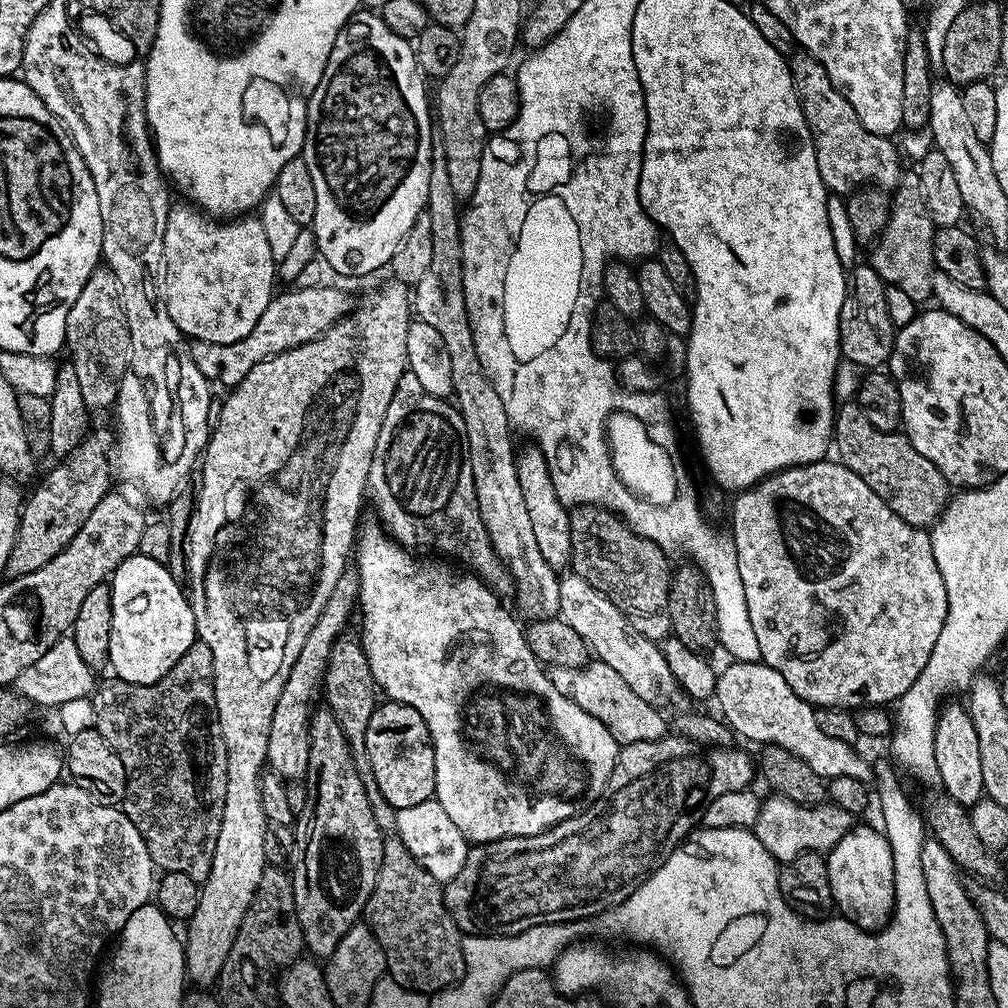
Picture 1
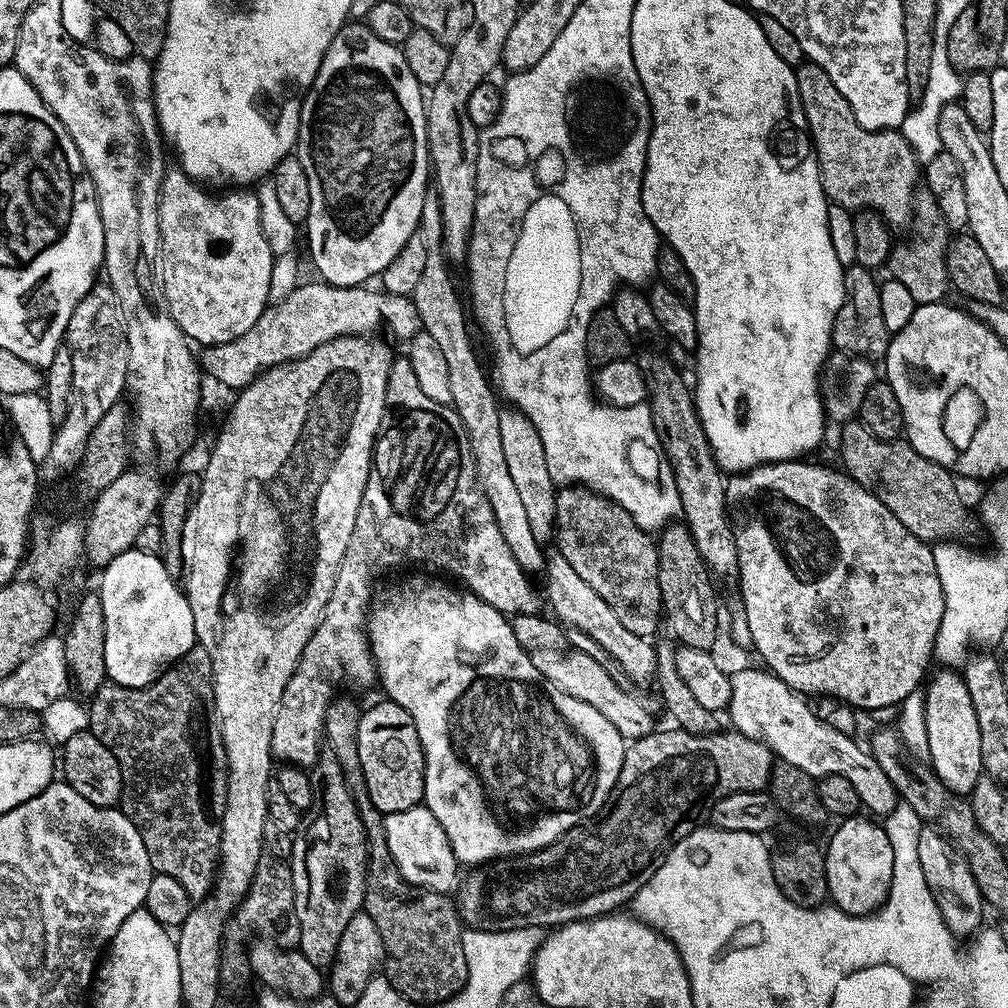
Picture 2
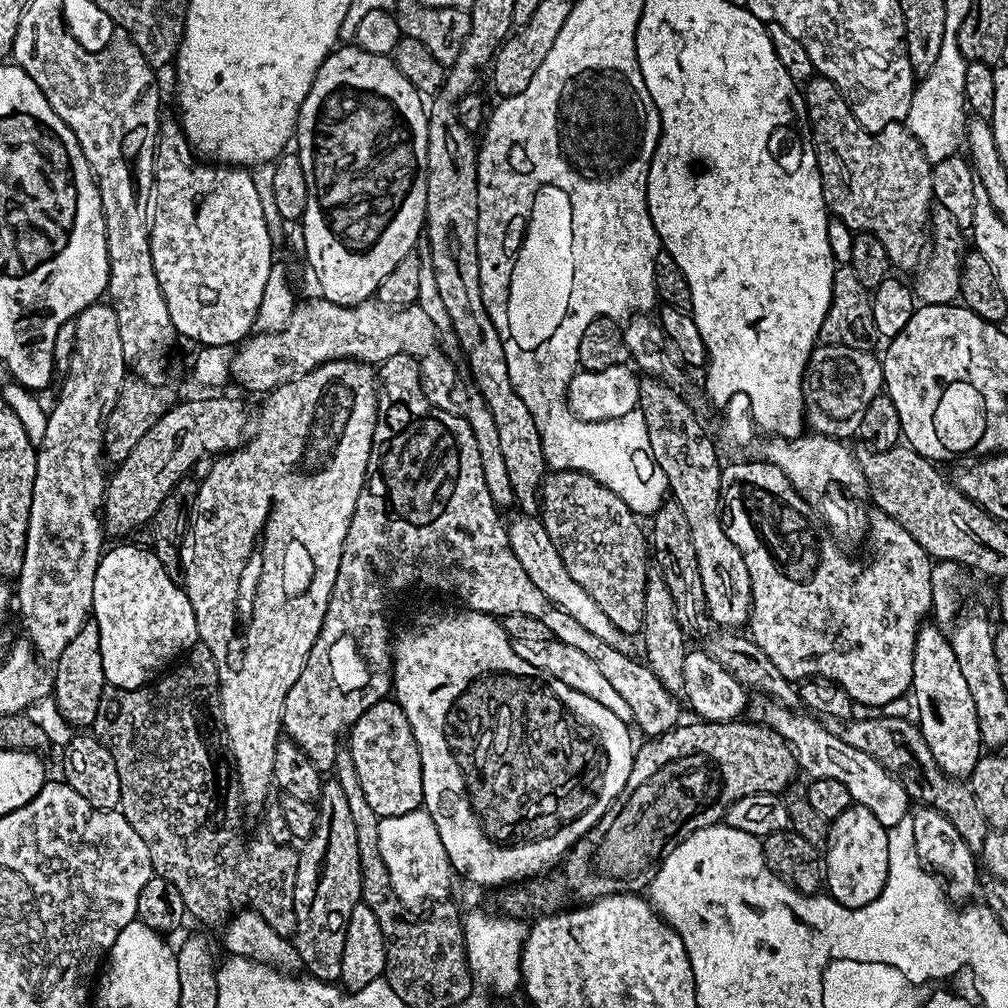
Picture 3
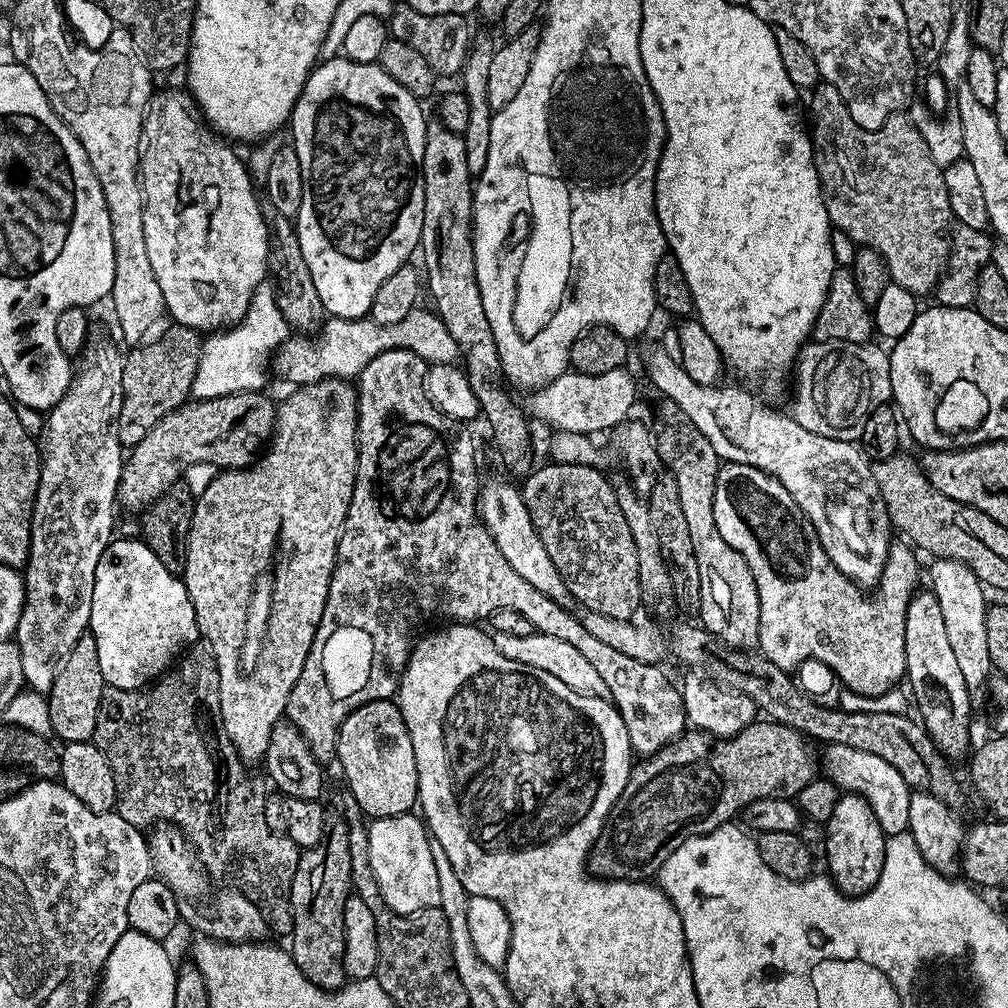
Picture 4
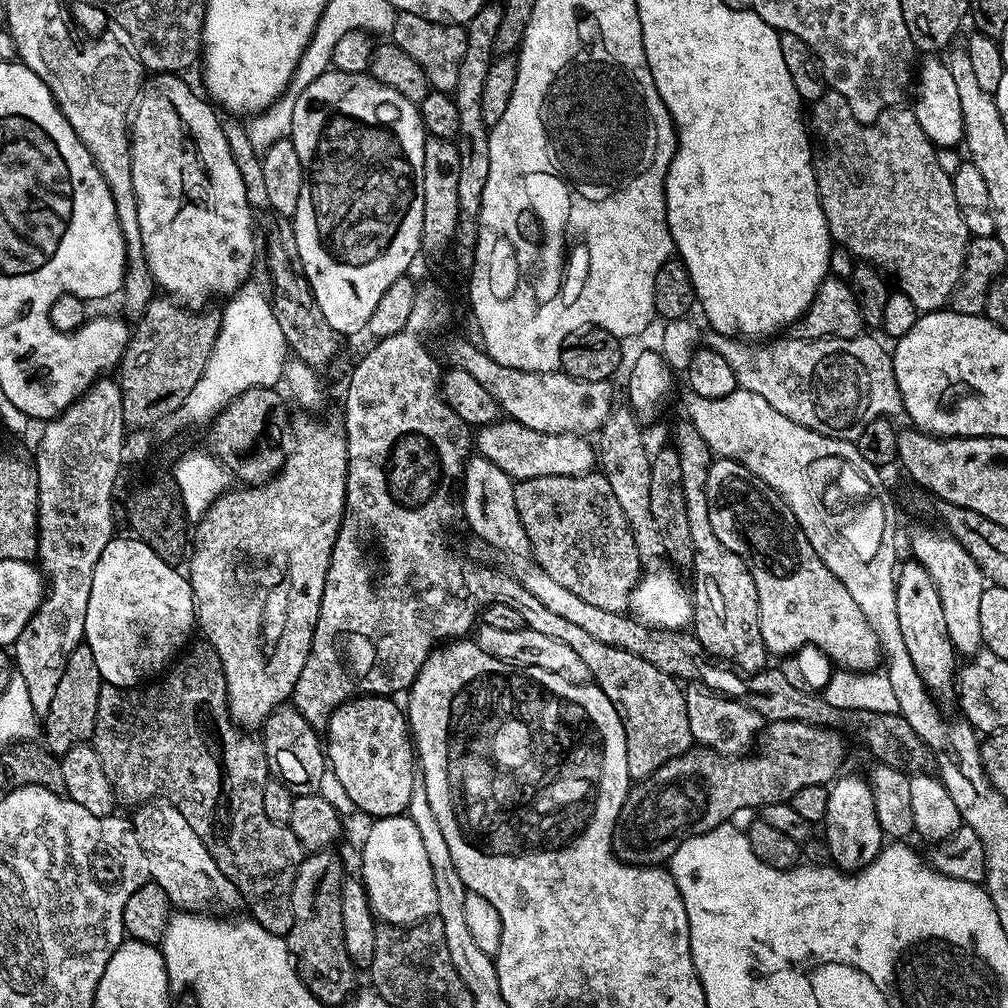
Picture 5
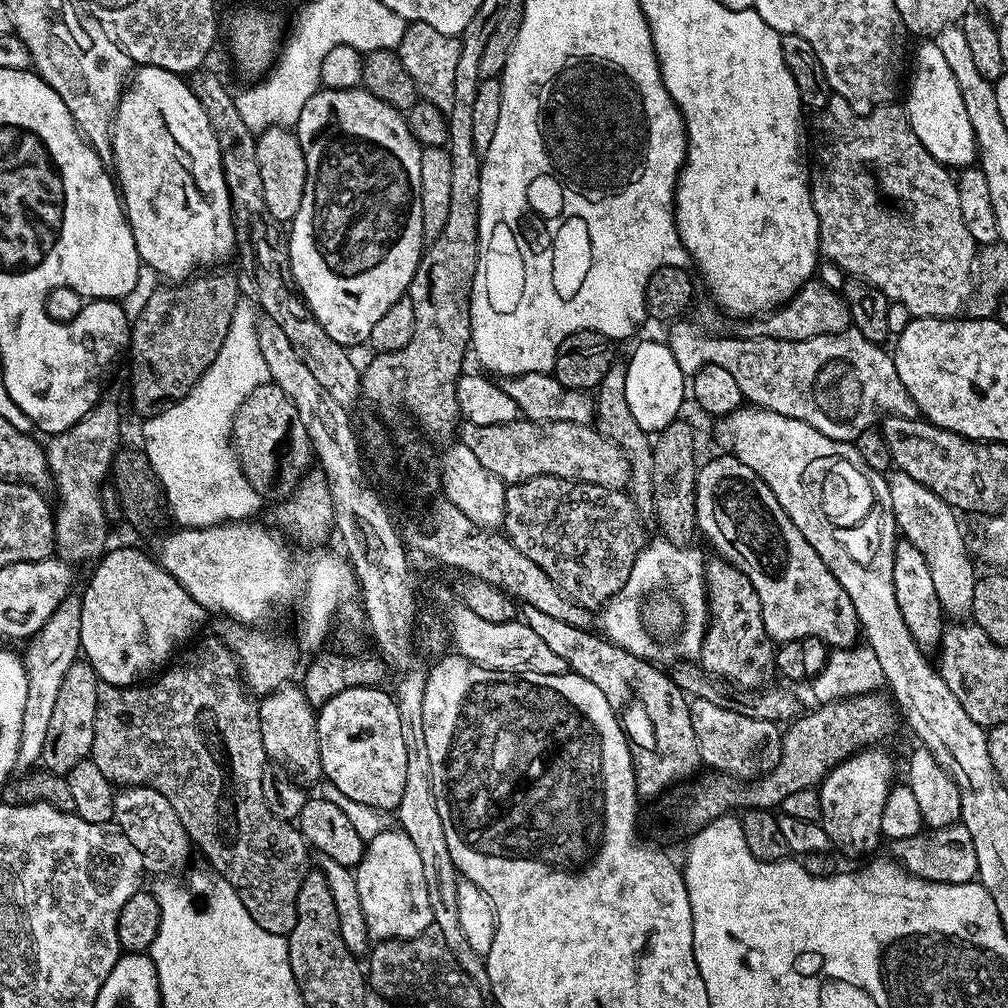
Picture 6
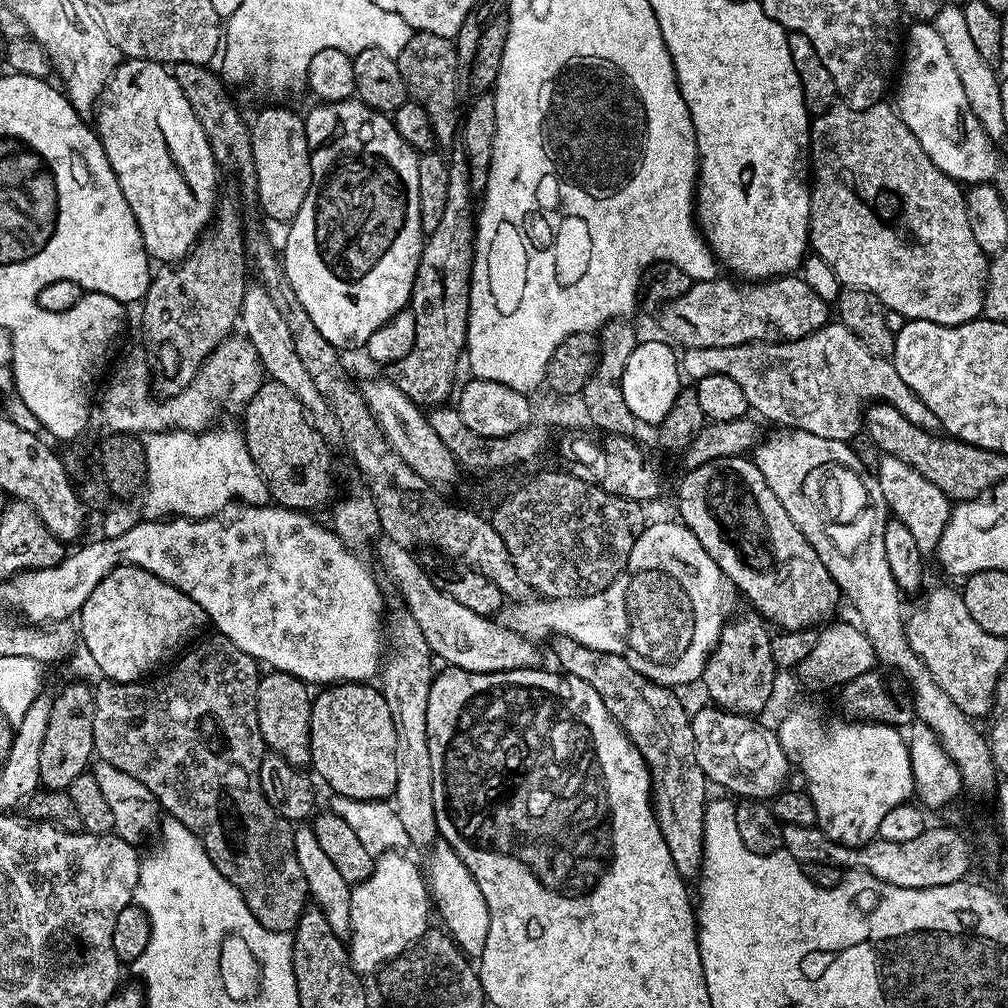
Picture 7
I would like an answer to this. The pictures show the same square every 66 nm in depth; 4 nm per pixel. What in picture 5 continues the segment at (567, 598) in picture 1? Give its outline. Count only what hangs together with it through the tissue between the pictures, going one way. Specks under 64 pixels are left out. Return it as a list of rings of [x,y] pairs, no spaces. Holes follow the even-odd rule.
[[[479,454],[469,455],[462,468],[462,488],[464,484],[464,520],[472,527],[472,532],[480,540],[485,540],[500,552],[509,552],[516,558],[524,558],[532,547],[526,538],[526,530],[518,518],[518,508],[514,502],[516,484],[494,462]]]

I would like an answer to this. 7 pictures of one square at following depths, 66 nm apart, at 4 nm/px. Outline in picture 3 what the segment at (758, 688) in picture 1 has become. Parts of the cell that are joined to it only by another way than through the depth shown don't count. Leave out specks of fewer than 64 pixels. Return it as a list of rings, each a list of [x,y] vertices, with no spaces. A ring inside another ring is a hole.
[[[764,702],[760,708],[759,719],[768,727],[774,729],[792,748],[796,762],[805,777],[817,780],[818,778],[838,778],[843,782],[846,790],[850,790],[850,798],[861,808],[868,808],[884,828],[898,826],[902,818],[910,815],[910,801],[902,782],[894,778],[870,754],[862,754],[862,750],[854,750],[854,746],[846,746],[842,738],[838,738],[824,728],[823,723],[815,715],[795,712],[792,706],[785,706],[779,702]]]

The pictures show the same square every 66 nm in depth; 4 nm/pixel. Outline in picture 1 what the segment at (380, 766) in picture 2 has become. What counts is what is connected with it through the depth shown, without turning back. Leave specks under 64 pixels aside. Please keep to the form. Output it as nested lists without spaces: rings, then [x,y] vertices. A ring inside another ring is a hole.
[[[395,702],[381,703],[370,718],[362,737],[364,752],[368,755],[368,768],[376,779],[380,796],[392,807],[399,810],[406,806],[418,806],[418,802],[433,799],[436,790],[434,778],[434,752],[430,730],[414,710]]]

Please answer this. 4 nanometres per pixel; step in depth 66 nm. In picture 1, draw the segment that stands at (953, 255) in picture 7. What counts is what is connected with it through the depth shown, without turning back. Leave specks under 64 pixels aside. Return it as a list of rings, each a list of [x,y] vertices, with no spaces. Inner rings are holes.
[[[803,50],[793,51],[788,69],[812,135],[818,174],[829,193],[852,194],[865,186],[895,189],[902,175],[901,149],[889,137],[874,134],[862,126],[858,114],[854,114],[854,106],[846,102],[818,58]]]

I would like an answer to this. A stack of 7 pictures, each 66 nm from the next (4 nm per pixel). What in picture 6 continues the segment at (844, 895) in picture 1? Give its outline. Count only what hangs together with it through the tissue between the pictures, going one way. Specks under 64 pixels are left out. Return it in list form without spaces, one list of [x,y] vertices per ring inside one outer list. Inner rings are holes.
[[[880,746],[865,747],[830,769],[828,775],[820,781],[818,791],[822,802],[822,823],[829,845],[837,853],[848,858],[864,856],[882,844],[882,810],[893,786],[892,760]]]

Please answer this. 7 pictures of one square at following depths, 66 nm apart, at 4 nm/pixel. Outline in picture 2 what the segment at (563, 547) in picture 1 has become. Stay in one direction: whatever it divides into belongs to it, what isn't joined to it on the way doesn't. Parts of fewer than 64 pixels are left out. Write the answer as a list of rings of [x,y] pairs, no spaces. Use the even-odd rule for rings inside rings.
[[[508,406],[500,413],[498,426],[502,429],[502,450],[506,453],[506,466],[510,469],[510,475],[518,489],[518,495],[526,509],[526,518],[530,518],[530,530],[534,530],[534,538],[541,542],[553,539],[556,527],[556,494],[558,486],[550,478],[550,466],[546,466],[546,446],[542,446],[542,434],[534,430],[534,422],[526,418],[514,406]]]

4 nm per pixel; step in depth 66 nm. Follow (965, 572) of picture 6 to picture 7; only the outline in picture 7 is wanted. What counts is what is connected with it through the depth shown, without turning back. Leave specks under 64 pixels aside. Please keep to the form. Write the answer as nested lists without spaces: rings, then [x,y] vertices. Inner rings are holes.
[[[881,455],[880,464],[875,468],[876,480],[882,486],[882,498],[886,498],[888,511],[897,520],[901,520],[918,541],[918,550],[926,554],[935,553],[938,542],[942,538],[942,530],[946,530],[946,522],[950,518],[954,504],[934,482],[926,482],[914,466],[902,462],[902,458]]]

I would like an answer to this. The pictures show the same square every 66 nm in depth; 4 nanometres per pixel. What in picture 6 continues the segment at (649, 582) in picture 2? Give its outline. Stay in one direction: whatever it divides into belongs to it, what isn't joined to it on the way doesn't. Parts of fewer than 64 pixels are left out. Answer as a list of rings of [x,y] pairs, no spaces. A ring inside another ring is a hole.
[[[539,476],[538,478],[524,480],[520,484],[509,484],[505,487],[502,532],[516,549],[522,554],[526,554],[526,558],[530,558],[530,562],[534,562],[534,566],[538,566],[552,579],[553,583],[556,584],[557,588],[559,588],[565,596],[569,596],[570,599],[576,601],[576,603],[581,606],[593,606],[592,604],[602,606],[628,581],[630,570],[634,566],[638,551],[636,539],[640,536],[639,515],[641,516],[641,513],[638,511],[636,505],[632,503],[631,495],[625,494],[623,491],[615,488],[607,488],[606,486],[598,486],[597,484],[578,482],[577,480],[563,480],[557,476]]]

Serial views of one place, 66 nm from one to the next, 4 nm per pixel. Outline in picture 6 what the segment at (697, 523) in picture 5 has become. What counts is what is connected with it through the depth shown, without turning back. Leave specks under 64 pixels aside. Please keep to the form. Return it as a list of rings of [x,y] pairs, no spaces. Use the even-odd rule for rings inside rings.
[[[712,558],[704,565],[704,590],[708,593],[708,626],[698,663],[712,675],[709,677],[733,689],[759,689],[774,668],[774,642],[766,634],[762,606],[750,578],[729,560]]]

